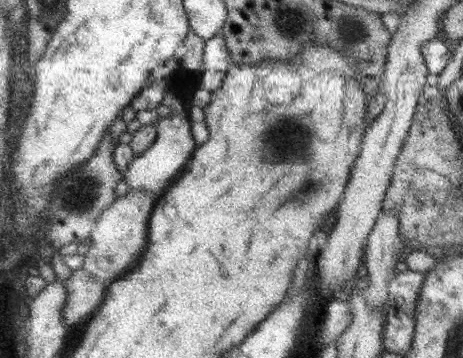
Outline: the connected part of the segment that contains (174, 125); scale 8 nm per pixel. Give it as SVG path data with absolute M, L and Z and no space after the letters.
M187 108L183 113L163 110L163 114L155 124L158 129L156 140L148 150L141 153L140 157L135 157L130 161L126 173L123 173L123 179L131 190L148 192L157 202L160 197L164 196L165 191L185 173L196 147Z

